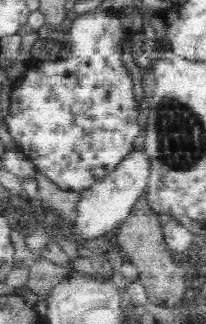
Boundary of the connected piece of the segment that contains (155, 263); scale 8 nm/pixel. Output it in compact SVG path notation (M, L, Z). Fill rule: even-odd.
M148 185L137 197L124 223L117 229L117 249L138 267L141 273L139 281L144 285L146 295L155 296L155 303L164 303L161 306L173 307L180 303L181 297L185 294L190 273L185 273L182 265L175 262L171 253L167 251L163 232L165 217L151 207L147 201L147 192Z

